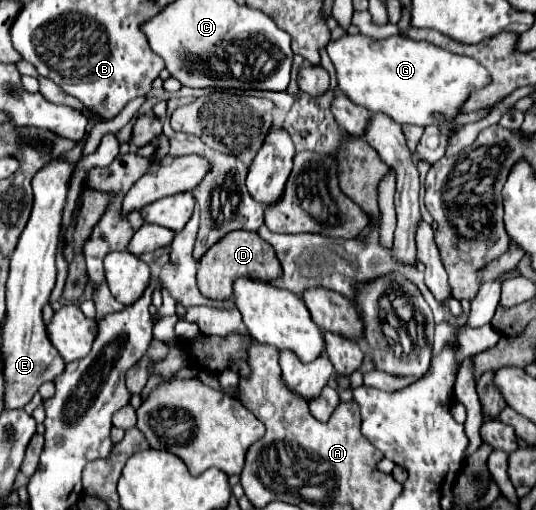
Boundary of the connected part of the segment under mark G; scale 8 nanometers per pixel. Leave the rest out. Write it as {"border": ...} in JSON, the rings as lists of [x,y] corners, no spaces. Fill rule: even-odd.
{"border":[[[345,34],[337,42],[329,42],[327,52],[337,70],[339,90],[351,102],[369,112],[391,116],[391,120],[401,126],[439,126],[441,120],[435,118],[435,114],[439,114],[443,122],[453,122],[457,114],[461,114],[471,92],[485,88],[491,82],[489,72],[477,60],[403,36],[373,40],[363,34]]]}

